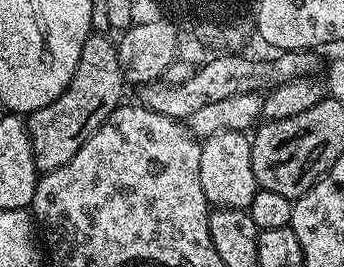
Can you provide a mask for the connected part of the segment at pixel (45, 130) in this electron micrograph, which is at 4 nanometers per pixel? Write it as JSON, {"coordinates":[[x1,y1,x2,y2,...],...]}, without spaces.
{"coordinates":[[92,34,87,37,85,46,81,46,81,58,77,58,77,70,69,78,69,86,49,106,30,113,26,117,29,138,33,142,35,165,40,173,51,172,57,166,65,166,85,142,113,114,113,110,124,103,123,88,125,81,119,49,114,39,107,34]]}

